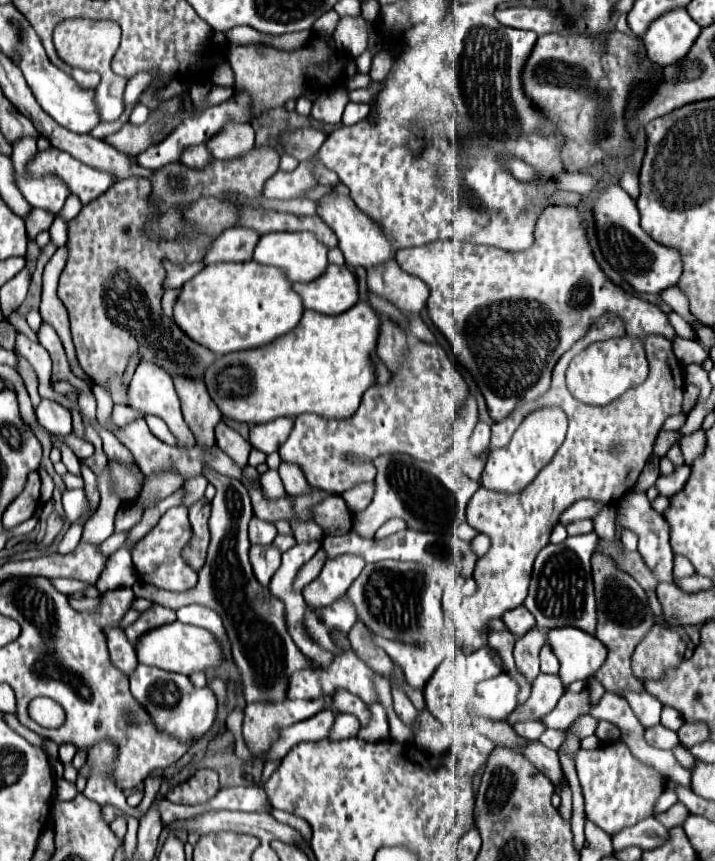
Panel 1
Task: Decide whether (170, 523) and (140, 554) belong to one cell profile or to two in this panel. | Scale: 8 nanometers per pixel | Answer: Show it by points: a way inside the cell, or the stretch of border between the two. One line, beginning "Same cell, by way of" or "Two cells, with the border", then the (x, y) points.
Same cell, by way of (176, 529), (167, 537), (139, 550)

